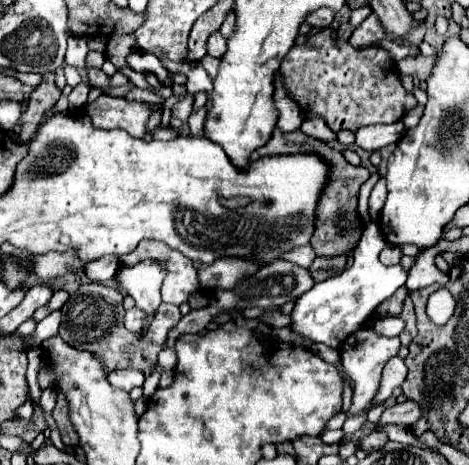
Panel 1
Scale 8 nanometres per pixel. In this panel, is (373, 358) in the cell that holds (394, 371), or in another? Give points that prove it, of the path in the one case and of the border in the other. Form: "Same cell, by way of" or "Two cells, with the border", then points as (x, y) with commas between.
Two cells, with the border (370, 407), (371, 402), (374, 400), (375, 394), (377, 394), (378, 392), (382, 371), (385, 367), (385, 364), (391, 358), (394, 358), (398, 355)

